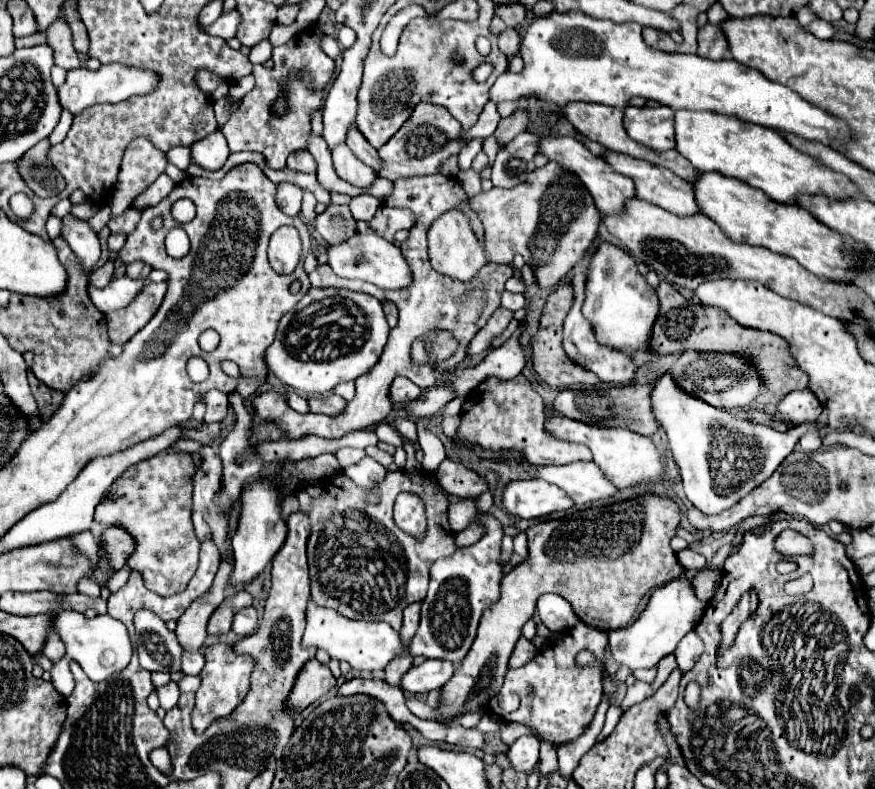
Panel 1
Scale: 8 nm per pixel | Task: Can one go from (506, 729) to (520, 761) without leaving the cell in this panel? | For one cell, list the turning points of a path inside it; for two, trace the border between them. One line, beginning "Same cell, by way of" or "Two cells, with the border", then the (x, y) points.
Two cells, with the border (509, 746), (511, 746), (519, 737), (524, 737), (525, 735), (538, 736)

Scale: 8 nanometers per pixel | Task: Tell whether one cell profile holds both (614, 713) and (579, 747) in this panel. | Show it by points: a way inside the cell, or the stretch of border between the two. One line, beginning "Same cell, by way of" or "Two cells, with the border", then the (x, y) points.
Two cells, with the border (597, 742), (597, 737), (599, 736), (599, 733), (601, 733), (601, 731), (603, 730), (604, 725)

